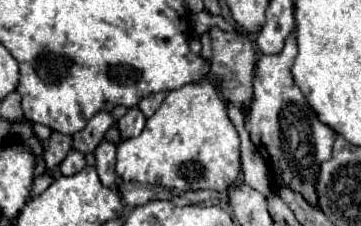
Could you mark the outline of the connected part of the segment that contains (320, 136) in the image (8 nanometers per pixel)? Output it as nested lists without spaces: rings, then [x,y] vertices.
[[[291,34],[285,42],[285,48],[279,54],[273,56],[261,56],[257,62],[257,70],[255,70],[255,78],[253,78],[253,100],[247,106],[245,112],[245,128],[251,134],[251,142],[257,146],[257,150],[261,152],[261,156],[265,158],[265,162],[269,164],[271,172],[273,172],[273,184],[279,188],[291,188],[293,192],[301,194],[311,206],[319,208],[317,204],[317,176],[319,176],[319,166],[331,158],[331,148],[333,148],[333,140],[335,134],[331,128],[327,128],[325,124],[321,124],[315,114],[307,108],[307,100],[303,96],[303,92],[293,84],[293,76],[291,76],[291,64],[297,56],[297,44],[295,44],[295,36]]]

